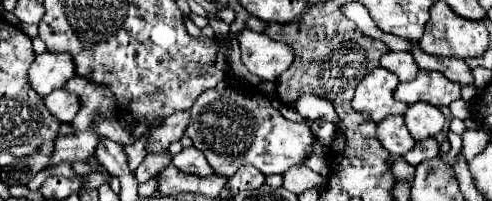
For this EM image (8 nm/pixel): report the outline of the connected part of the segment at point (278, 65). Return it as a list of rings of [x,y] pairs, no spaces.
[[[245,28],[237,32],[237,40],[243,64],[261,80],[277,80],[279,74],[283,74],[293,62],[293,50],[287,44],[275,42],[261,32]]]

